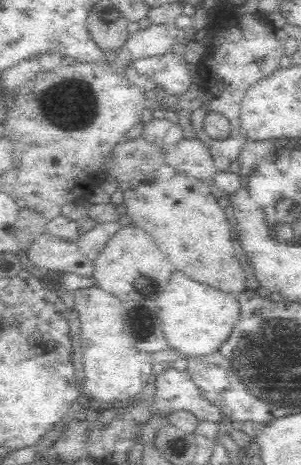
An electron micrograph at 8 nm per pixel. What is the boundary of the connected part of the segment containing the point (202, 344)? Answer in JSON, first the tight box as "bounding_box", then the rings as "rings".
{"bounding_box":[157,271,241,356],"rings":[[[175,271],[167,289],[157,296],[158,316],[170,348],[185,356],[203,356],[215,352],[241,319],[241,307],[233,293],[201,285],[181,271]]]}

